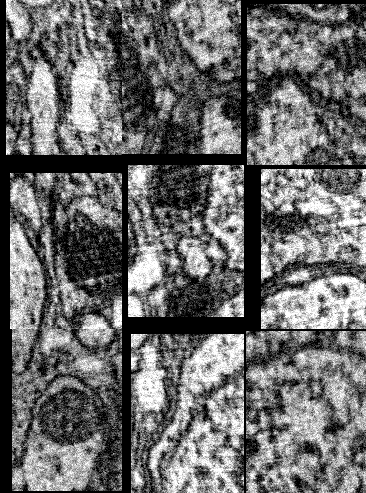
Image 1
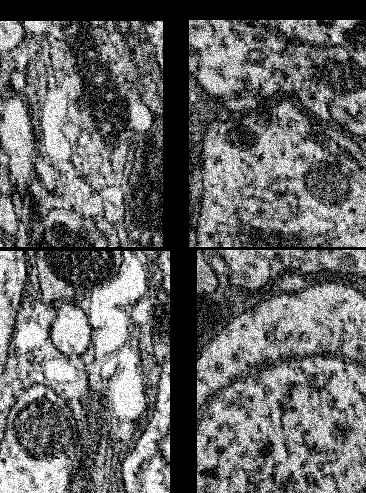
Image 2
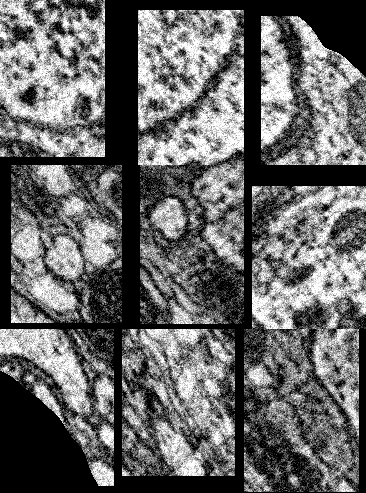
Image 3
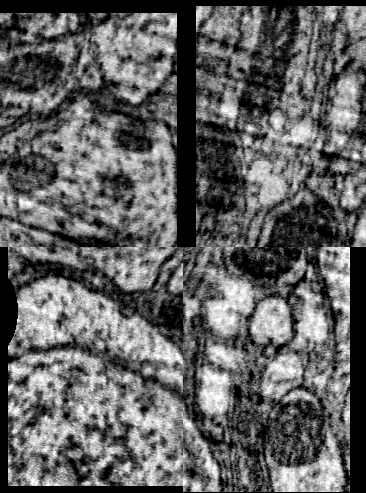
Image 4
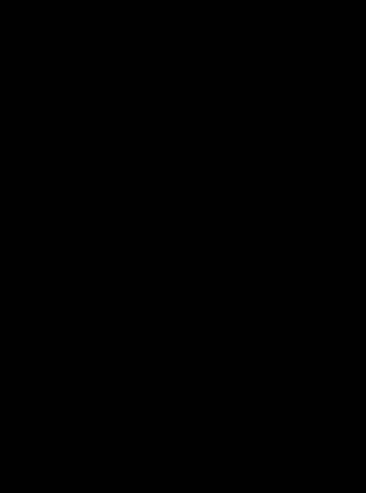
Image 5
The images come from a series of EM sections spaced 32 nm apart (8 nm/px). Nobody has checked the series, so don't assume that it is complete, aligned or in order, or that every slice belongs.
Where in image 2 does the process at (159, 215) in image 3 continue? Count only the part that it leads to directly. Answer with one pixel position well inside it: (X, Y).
(203, 280)

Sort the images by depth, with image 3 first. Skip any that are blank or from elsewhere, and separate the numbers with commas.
3, 4, 2, 1

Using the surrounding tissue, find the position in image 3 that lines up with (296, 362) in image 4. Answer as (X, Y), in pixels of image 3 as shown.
(25, 251)

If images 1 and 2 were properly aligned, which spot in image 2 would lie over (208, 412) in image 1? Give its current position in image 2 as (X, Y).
(215, 412)

